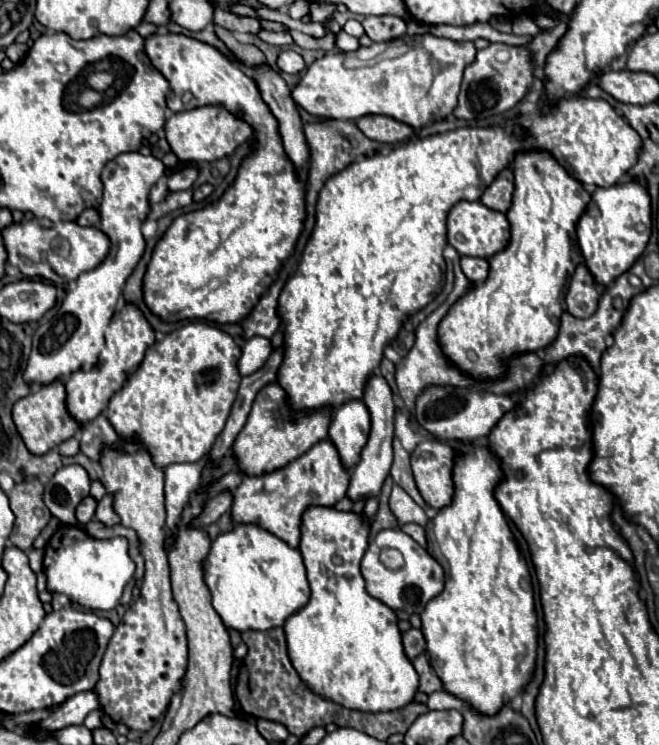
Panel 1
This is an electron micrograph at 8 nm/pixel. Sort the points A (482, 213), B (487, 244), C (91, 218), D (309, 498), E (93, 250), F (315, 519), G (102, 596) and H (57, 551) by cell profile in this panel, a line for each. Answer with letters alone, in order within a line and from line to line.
A B
C
D
E
F
G H

